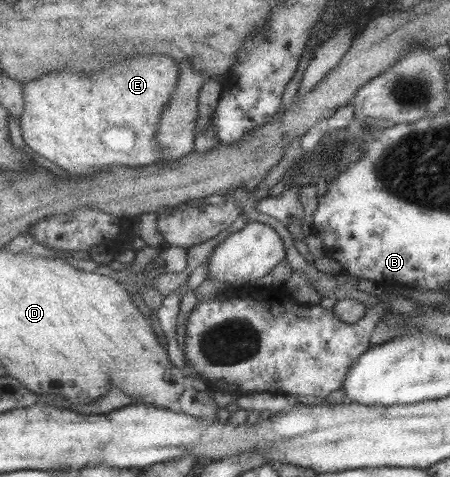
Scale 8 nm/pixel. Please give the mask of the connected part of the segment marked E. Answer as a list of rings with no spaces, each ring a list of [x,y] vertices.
[[[133,57],[129,61],[107,67],[93,77],[77,77],[75,73],[49,73],[37,81],[23,85],[23,113],[19,127],[25,147],[56,171],[72,175],[93,175],[109,165],[143,166],[159,159],[159,146],[153,140],[157,121],[175,91],[179,69],[169,57]]]

